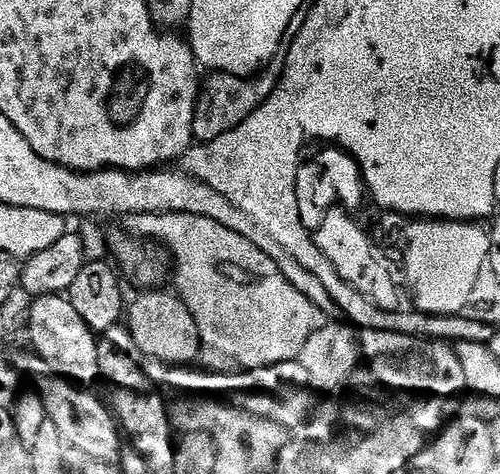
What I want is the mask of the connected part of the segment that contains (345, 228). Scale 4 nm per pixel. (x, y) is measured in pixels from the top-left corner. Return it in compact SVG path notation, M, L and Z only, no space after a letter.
M332 214L329 218L321 220L319 227L314 231L314 243L319 247L319 256L330 262L330 267L335 276L348 284L351 289L359 291L368 302L374 303L385 311L403 310L402 295L394 284L388 268L382 264L378 256L375 240L364 234L356 224L340 214Z

